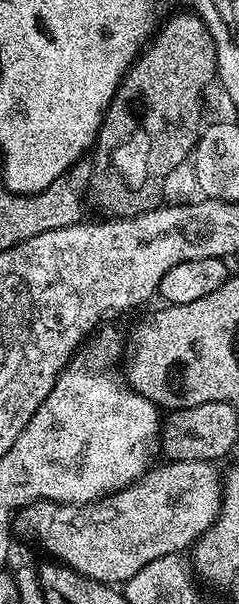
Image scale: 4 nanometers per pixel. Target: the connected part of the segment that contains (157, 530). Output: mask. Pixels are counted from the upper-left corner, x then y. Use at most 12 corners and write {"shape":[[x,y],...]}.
{"shape":[[171,461],[88,505],[33,501],[16,529],[105,585],[218,518],[209,461]]}

